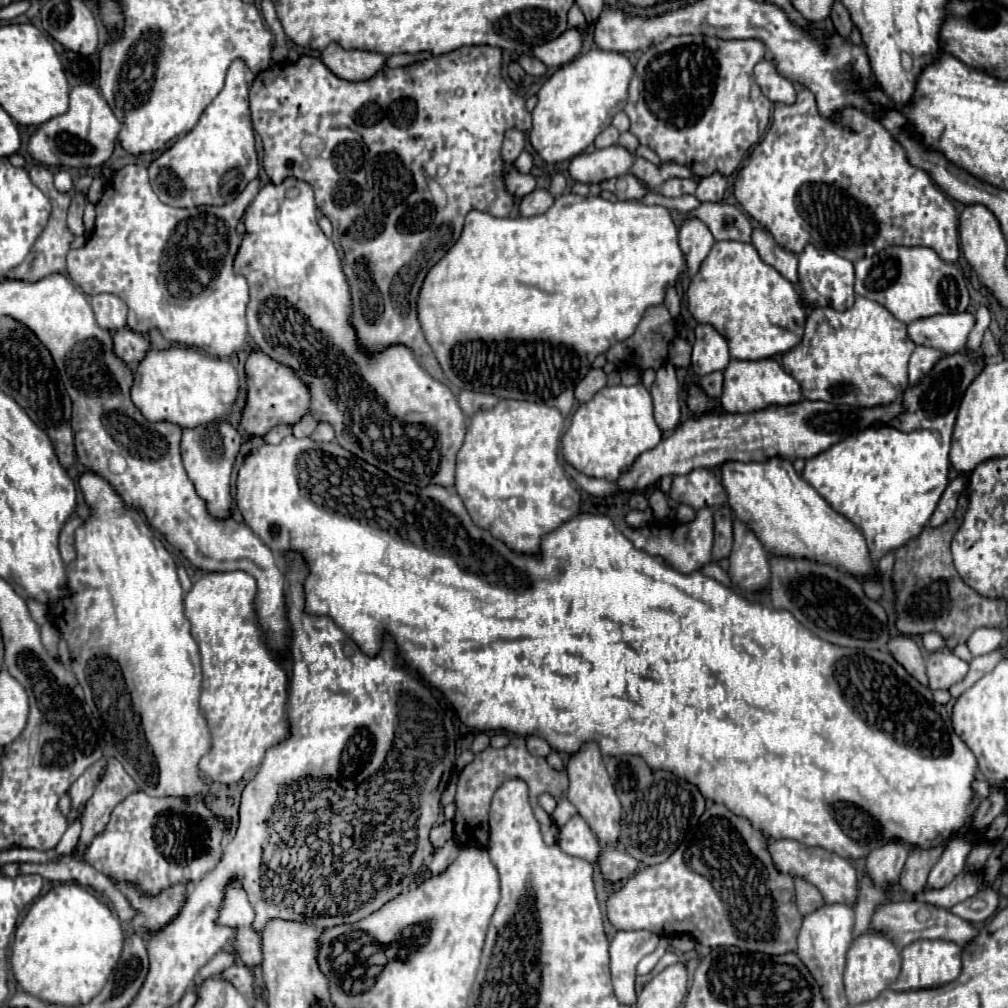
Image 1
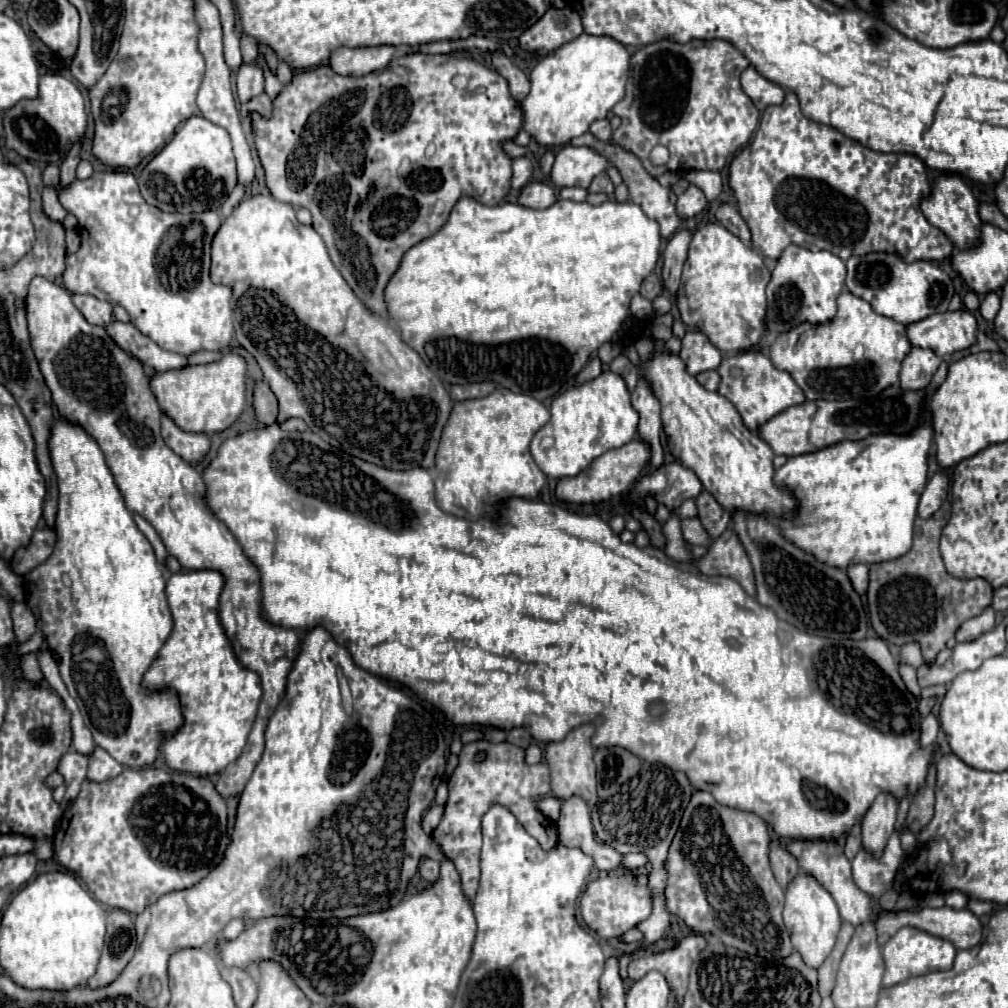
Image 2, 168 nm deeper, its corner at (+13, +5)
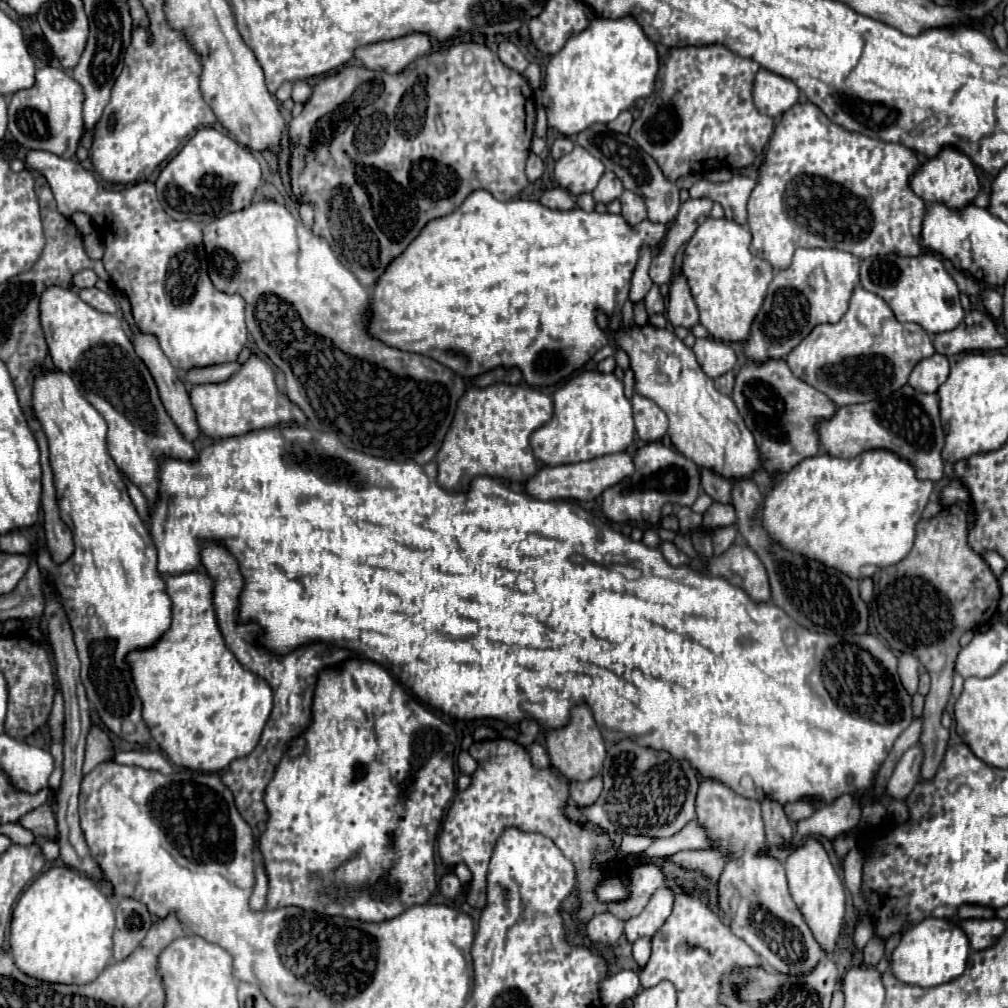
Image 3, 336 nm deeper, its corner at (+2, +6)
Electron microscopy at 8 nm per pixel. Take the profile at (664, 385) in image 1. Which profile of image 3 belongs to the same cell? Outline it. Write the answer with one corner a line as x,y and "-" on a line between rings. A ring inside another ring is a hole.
635,394
633,400
633,418
635,430
643,442
657,442
667,434
669,418
667,414
649,398

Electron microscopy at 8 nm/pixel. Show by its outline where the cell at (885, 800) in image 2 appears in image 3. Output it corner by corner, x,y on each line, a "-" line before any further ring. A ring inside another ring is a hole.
913,746
909,748
903,758
899,760
899,764
895,766
895,772
887,784
887,794
895,800
905,800
911,790
915,788
915,784
919,782
919,772
921,772
921,760
923,760
923,752
921,746

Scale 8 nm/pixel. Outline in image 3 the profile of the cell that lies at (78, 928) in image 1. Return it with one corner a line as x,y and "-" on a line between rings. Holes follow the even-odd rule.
67,866
41,874
19,898
11,922
11,954
21,972
53,984
87,984
109,964
113,954
115,910
87,876

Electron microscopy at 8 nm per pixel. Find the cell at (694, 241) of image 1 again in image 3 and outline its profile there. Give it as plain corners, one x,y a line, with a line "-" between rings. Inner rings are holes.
681,272
677,276
673,276
673,280
671,280
667,318
673,326
685,326
687,330
691,330
693,324
699,322
697,306
693,302
687,278

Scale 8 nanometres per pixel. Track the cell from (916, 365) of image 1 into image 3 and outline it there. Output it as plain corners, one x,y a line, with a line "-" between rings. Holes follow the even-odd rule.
933,354
913,368
909,376
909,384
919,392
933,394
949,376
949,360
943,354

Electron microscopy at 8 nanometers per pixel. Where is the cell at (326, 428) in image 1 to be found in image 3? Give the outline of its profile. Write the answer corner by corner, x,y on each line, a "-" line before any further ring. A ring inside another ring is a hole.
249,356
247,362
241,364
241,368
225,382
193,386
189,398
197,416
197,424
209,438
241,436
249,430
275,426
277,422
289,422
297,426
307,424
305,414
287,396
279,396
271,366
257,356

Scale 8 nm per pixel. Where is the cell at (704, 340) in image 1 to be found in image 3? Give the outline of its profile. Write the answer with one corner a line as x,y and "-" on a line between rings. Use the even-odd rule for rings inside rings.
711,336
697,338
695,346
693,346
693,352
695,352
697,362
701,364
703,372
709,378
717,378
717,376
733,370
735,362
737,362
737,356
735,356
733,348
727,346
721,340
711,338

